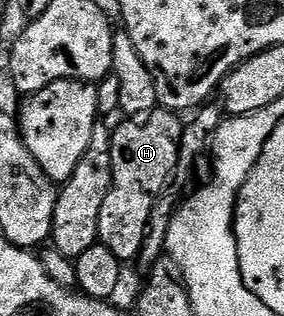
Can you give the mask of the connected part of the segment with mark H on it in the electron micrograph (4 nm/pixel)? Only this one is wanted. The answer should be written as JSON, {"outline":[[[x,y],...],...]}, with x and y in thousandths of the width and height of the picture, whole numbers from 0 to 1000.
{"outline":[[[556,339],[493,377],[430,380],[430,396],[394,411],[398,595],[377,630],[363,630],[363,668],[349,668],[342,756],[430,832],[479,829],[493,816],[532,668],[585,608],[595,557],[613,557],[644,405],[641,373],[623,370],[634,367],[613,348]]]}

